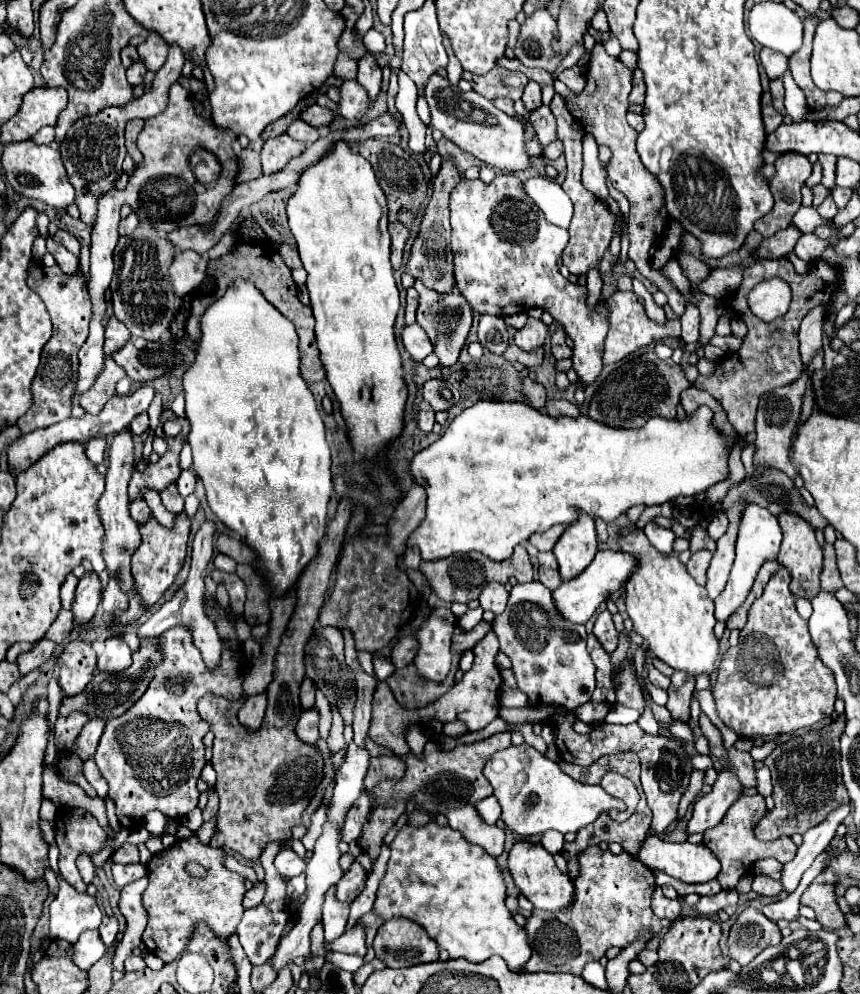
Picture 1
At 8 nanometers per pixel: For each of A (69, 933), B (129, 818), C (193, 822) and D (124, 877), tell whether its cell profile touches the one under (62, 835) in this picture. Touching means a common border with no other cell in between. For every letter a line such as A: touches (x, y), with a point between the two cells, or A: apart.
A: touches (60, 872)
B: apart
C: apart
D: apart

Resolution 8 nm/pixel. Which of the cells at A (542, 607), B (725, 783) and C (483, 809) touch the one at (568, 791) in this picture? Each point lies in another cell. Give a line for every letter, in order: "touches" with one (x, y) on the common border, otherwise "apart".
A: apart
B: apart
C: touches (498, 804)

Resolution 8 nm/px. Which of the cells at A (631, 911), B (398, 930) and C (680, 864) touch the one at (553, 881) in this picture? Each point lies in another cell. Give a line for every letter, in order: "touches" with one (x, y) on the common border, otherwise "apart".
A: touches (563, 908)
B: apart
C: apart

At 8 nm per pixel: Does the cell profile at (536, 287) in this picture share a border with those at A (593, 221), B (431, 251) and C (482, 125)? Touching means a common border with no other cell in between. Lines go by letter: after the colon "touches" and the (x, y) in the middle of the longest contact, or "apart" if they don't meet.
A: touches (566, 244)
B: touches (451, 231)
C: touches (505, 173)

